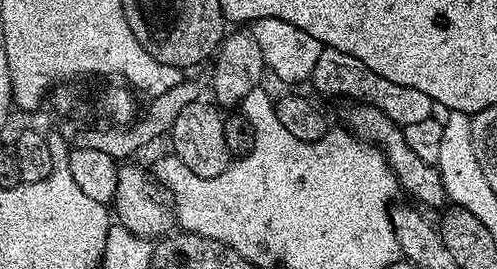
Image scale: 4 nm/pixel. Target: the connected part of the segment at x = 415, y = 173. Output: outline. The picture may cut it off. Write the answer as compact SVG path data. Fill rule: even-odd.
M354 103L350 108L353 109L349 112L348 131L360 136L362 140L384 152L385 161L397 176L398 185L404 191L406 188L418 200L413 199L418 205L424 206L423 204L426 204L429 208L437 208L436 210L444 209L447 204L447 197L443 186L443 178L437 173L434 165L423 162L411 150L411 147L407 146L407 139L404 138L401 125L391 122L391 118L387 118L387 114L383 114L383 110L379 110L370 104Z

